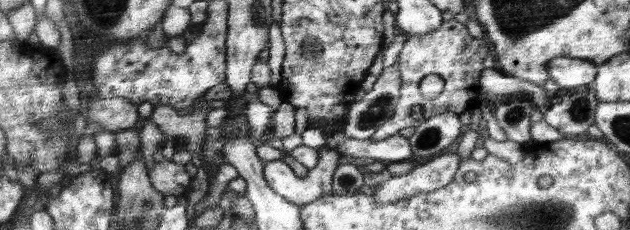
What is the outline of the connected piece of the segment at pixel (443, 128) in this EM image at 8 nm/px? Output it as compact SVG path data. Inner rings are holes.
M445 112L445 114L431 116L418 124L414 133L407 139L411 146L411 159L433 158L449 148L457 136L461 136L459 114Z

